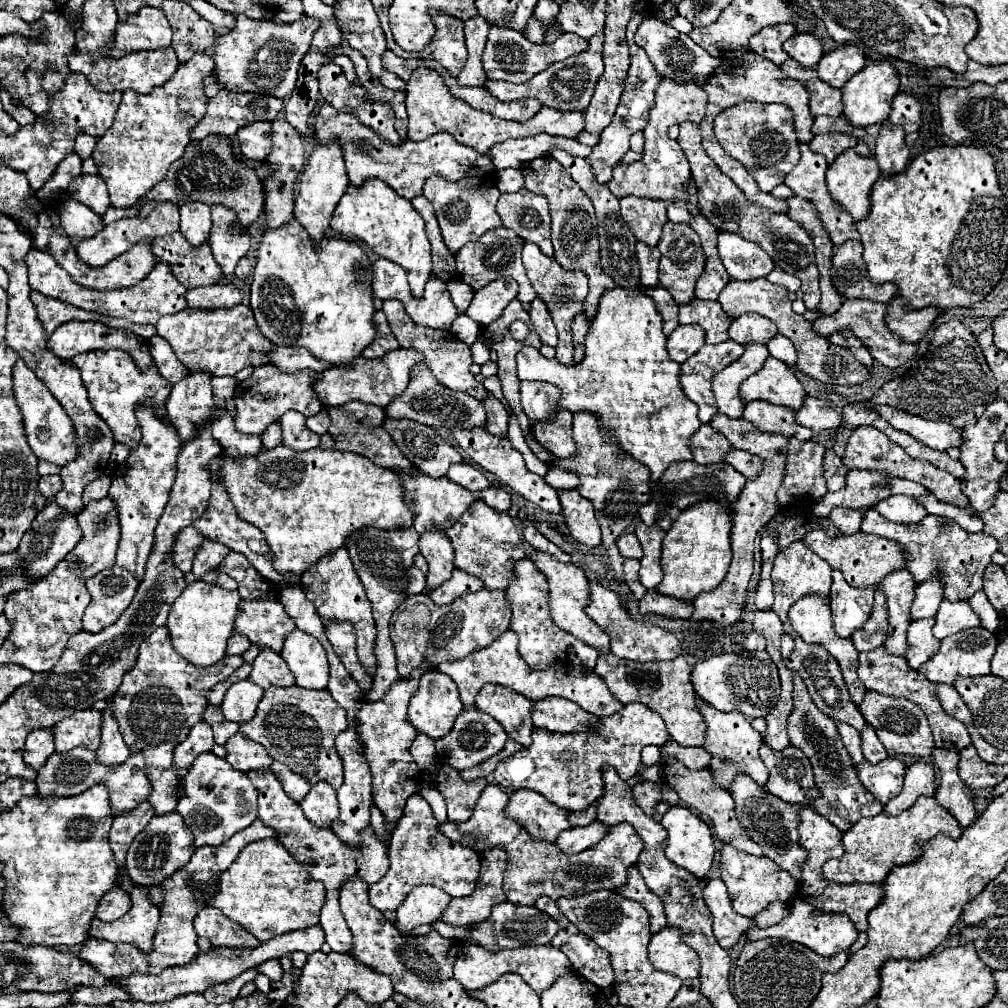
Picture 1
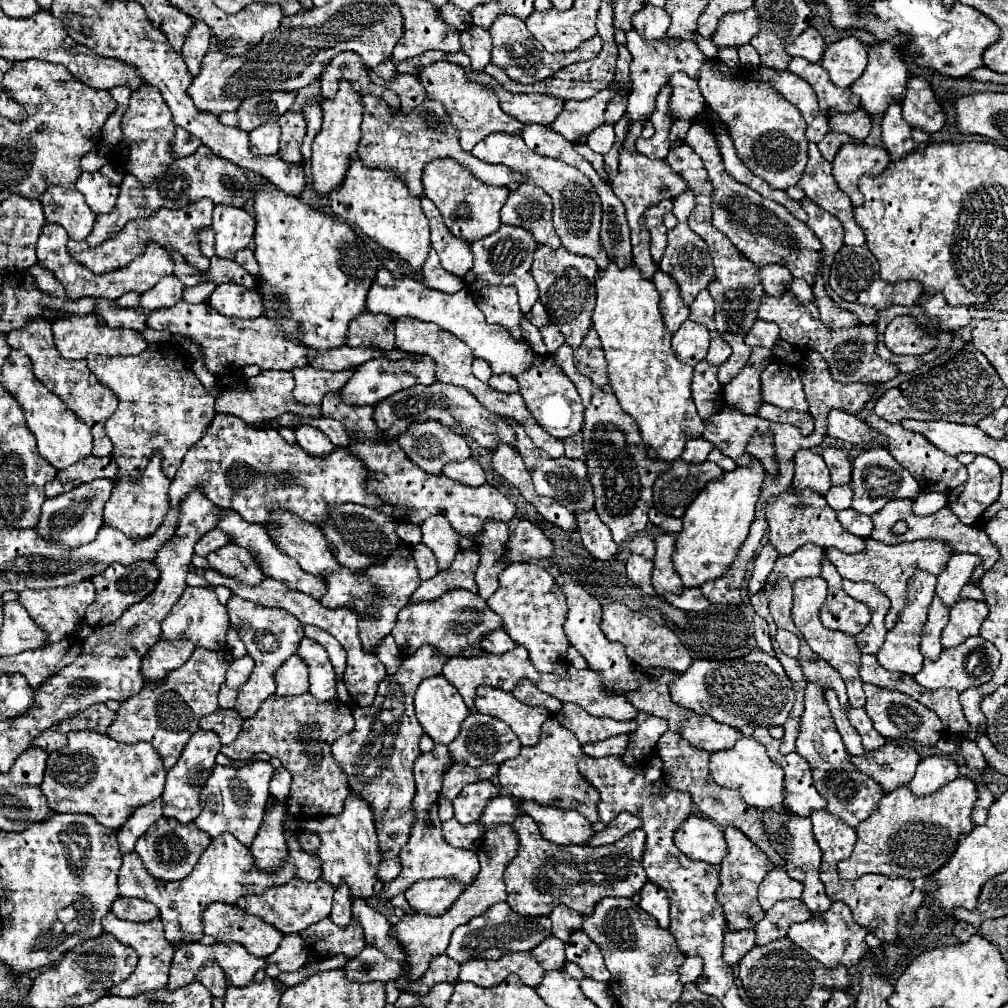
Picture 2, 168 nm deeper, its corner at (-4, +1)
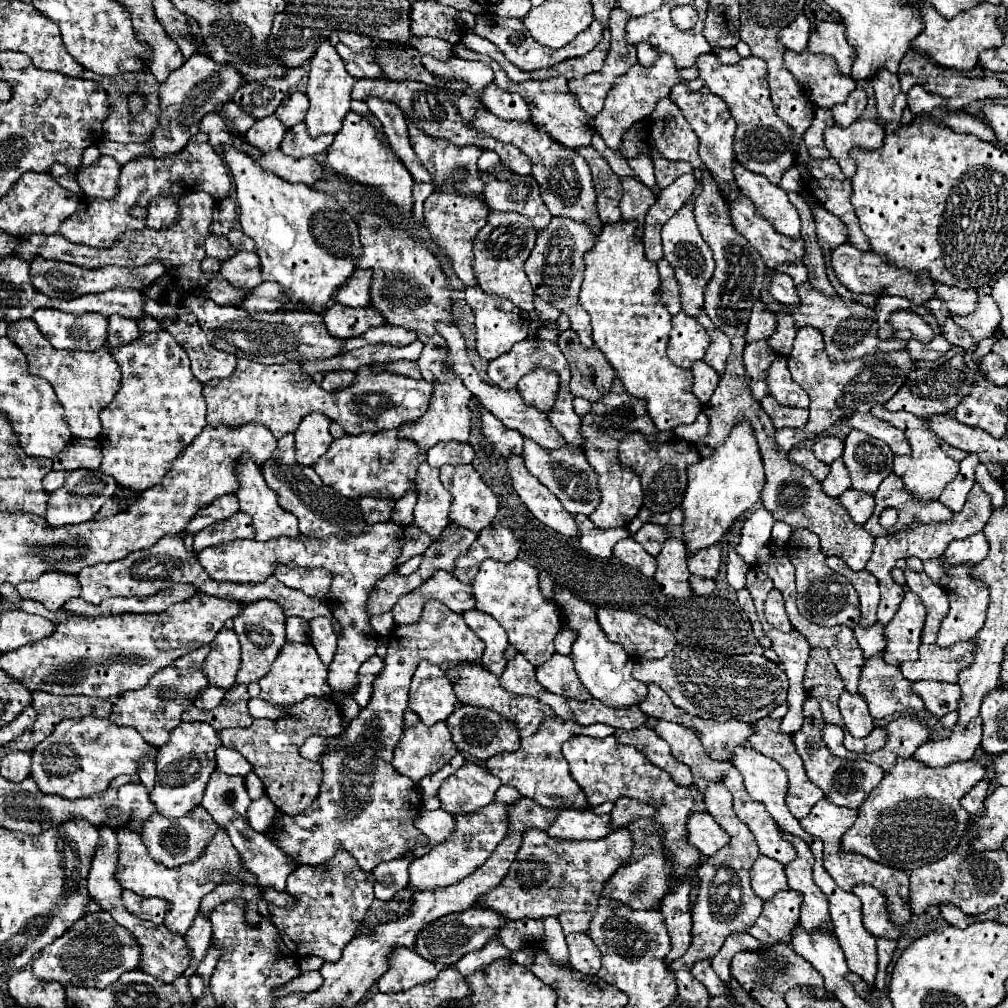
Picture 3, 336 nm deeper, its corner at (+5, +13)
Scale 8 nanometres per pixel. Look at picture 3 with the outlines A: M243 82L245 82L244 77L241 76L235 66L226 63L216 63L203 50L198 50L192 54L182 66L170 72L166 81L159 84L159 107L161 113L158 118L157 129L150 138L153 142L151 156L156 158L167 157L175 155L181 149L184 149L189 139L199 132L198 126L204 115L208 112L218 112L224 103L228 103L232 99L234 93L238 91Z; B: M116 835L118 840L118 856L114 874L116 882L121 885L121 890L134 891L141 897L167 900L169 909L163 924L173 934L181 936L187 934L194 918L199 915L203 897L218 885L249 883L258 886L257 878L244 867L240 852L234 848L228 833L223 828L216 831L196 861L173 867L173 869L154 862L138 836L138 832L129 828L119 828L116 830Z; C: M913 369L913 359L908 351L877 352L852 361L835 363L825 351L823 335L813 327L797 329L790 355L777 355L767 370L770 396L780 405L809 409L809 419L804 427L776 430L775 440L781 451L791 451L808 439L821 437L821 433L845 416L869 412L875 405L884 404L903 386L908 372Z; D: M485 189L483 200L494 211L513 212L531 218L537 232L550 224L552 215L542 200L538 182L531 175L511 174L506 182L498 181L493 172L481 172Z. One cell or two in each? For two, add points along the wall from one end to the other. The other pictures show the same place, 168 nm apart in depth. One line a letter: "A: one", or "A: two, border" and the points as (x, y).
A: one
B: one
C: two, border (787, 356), (787, 367), (791, 378), (805, 392), (809, 399), (807, 408)
D: one

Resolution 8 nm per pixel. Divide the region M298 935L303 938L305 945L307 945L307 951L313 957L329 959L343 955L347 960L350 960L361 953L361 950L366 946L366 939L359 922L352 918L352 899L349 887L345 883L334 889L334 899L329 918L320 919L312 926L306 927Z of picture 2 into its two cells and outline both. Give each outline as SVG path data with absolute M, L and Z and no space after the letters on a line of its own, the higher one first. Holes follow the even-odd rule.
M345 883L334 889L334 899L329 918L339 927L347 927L352 918L352 899Z
M331 918L320 919L298 935L305 941L307 951L321 959L343 955L350 960L366 946L363 929L354 919L345 928L332 923Z

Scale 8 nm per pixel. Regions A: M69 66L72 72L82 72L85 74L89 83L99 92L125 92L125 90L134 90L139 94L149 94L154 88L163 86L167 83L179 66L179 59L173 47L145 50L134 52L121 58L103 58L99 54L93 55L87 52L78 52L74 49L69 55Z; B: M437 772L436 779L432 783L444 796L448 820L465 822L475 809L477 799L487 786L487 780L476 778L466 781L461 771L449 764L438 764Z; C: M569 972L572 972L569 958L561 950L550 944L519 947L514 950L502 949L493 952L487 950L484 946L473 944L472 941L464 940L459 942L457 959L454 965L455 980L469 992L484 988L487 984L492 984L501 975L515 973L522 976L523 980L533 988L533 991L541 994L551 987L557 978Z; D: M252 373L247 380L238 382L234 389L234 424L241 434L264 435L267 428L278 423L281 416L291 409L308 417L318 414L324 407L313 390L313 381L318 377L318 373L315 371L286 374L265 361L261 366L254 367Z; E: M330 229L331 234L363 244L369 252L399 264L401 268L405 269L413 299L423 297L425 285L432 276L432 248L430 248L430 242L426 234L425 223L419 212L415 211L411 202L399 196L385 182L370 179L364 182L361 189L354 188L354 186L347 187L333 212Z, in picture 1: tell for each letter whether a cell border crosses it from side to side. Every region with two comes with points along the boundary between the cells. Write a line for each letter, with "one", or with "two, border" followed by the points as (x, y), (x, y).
A: one
B: one
C: one
D: one
E: one

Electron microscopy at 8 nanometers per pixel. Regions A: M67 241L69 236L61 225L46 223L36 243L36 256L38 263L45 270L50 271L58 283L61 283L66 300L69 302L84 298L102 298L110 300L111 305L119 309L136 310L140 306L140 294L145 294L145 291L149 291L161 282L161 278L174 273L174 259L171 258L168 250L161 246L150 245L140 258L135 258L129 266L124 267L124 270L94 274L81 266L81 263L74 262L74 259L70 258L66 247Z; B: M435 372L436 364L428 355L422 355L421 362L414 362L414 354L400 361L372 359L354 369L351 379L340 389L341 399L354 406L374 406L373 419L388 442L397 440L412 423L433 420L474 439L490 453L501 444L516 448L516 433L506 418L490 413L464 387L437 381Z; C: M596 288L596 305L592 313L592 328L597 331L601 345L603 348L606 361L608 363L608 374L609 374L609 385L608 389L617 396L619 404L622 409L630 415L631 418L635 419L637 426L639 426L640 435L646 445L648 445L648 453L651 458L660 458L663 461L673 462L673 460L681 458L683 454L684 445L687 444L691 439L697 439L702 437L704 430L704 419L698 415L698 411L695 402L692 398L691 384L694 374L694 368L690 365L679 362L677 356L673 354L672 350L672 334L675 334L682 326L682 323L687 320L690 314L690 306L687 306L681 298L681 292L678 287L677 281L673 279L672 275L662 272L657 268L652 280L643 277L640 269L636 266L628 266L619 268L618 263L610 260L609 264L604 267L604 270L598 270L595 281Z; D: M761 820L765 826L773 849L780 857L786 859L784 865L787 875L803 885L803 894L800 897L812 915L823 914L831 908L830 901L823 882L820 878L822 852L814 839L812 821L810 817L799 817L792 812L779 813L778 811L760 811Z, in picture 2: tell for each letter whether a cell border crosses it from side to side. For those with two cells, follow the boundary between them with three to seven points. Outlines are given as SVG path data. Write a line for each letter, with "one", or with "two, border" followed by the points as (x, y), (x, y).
A: two, border (139, 294), (134, 291), (124, 292), (111, 301)
B: two, border (437, 381), (425, 385), (418, 383), (402, 388), (373, 405)
C: two, border (652, 280), (659, 295), (661, 318), (671, 334)
D: one

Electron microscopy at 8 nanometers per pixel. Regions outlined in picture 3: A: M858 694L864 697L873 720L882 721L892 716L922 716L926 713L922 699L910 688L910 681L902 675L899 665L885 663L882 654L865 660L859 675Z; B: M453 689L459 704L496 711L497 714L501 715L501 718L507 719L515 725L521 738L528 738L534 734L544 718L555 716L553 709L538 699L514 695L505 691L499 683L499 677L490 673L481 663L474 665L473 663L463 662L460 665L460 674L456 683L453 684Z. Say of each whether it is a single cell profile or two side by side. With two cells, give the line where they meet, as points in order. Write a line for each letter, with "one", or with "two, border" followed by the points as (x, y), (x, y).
A: one
B: one

